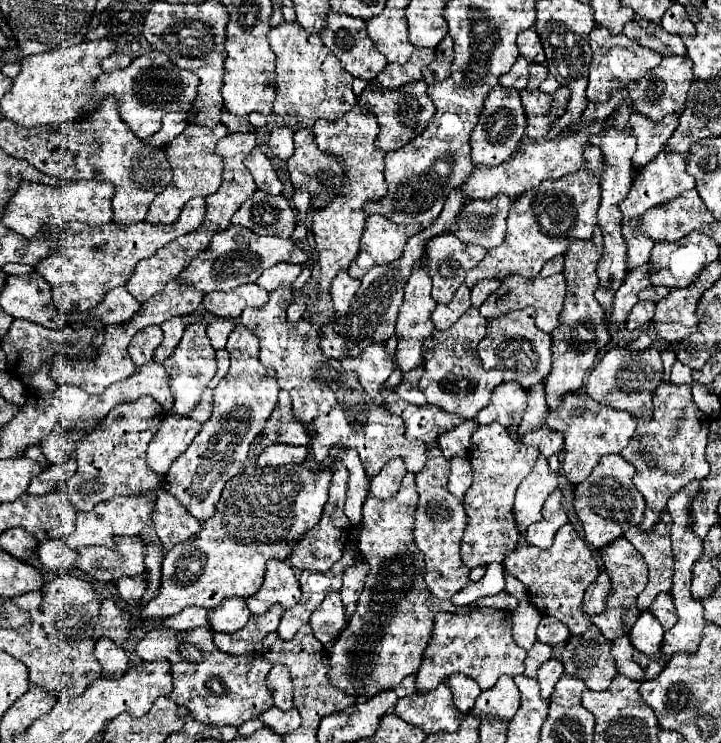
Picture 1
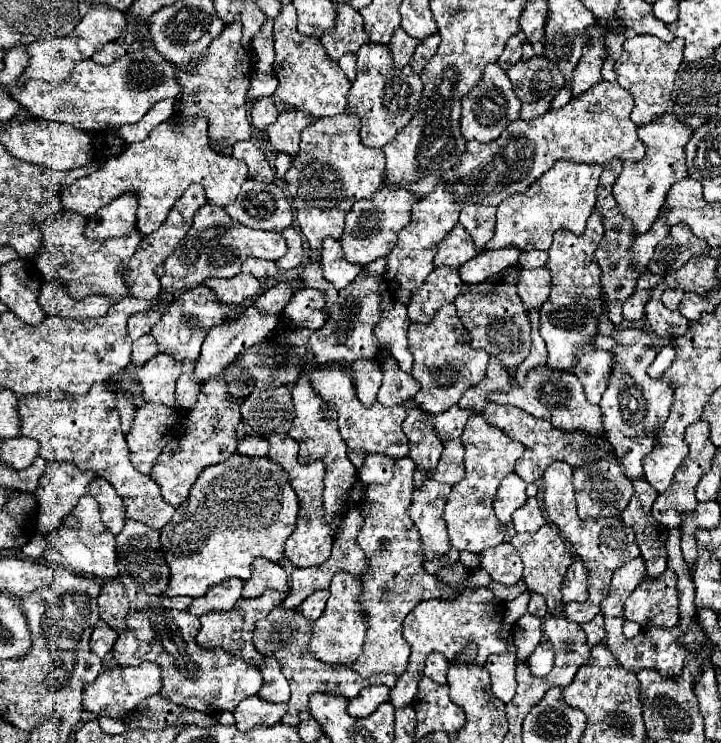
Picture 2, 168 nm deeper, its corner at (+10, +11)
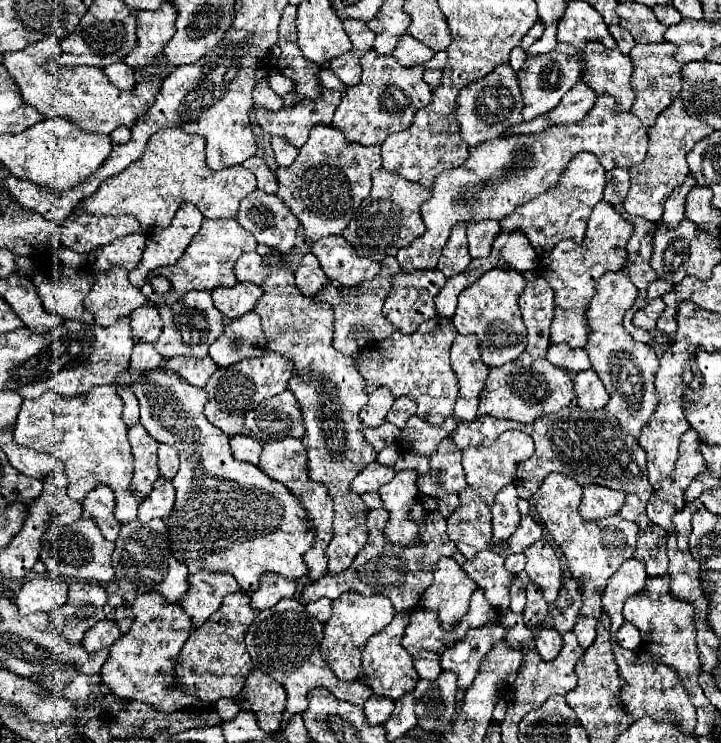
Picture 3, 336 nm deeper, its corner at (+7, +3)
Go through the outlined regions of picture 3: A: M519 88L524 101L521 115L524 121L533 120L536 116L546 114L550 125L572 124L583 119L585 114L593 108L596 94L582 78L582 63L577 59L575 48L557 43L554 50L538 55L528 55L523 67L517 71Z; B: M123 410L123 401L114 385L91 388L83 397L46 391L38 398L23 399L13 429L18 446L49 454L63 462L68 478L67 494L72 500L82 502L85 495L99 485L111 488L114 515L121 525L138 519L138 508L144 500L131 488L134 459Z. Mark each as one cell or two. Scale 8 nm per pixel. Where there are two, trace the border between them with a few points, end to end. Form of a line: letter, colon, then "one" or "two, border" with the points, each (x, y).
A: two, border (581, 76), (562, 96), (558, 104), (550, 112), (545, 113)
B: one

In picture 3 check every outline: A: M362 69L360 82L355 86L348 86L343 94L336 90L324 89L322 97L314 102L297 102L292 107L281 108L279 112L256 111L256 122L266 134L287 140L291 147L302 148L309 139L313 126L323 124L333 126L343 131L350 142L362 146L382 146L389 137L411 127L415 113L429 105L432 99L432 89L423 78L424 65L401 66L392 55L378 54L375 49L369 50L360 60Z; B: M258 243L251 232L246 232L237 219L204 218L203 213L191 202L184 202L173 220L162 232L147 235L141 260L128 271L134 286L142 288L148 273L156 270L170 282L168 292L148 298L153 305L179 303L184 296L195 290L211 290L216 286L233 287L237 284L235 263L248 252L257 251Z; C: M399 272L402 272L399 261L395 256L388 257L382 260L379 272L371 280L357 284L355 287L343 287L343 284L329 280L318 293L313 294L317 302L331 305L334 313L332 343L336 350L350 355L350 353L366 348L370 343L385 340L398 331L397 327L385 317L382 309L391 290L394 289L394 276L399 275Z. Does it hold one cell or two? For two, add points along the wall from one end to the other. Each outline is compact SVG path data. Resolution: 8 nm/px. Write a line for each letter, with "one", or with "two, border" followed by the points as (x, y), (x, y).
A: two, border (342, 94), (339, 103), (334, 109), (330, 125)
B: two, border (204, 218), (201, 221), (200, 227), (176, 261), (171, 265), (159, 267), (157, 270)
C: one

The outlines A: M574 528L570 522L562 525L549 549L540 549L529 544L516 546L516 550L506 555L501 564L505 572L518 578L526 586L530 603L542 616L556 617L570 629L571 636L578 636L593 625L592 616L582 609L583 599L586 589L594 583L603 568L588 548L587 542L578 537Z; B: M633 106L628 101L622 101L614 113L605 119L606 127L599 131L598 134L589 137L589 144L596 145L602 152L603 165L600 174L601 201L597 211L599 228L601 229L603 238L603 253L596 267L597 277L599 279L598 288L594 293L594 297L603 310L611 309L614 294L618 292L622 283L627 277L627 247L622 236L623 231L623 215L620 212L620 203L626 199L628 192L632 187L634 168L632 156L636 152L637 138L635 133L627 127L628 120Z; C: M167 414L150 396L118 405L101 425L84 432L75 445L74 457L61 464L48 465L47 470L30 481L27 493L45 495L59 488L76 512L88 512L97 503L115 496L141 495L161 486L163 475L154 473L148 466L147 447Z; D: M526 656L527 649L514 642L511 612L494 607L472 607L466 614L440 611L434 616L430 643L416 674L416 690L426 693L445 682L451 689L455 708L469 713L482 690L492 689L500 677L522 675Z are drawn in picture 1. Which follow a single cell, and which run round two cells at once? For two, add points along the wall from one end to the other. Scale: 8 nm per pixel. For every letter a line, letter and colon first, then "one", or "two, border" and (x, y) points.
A: one
B: one
C: two, border (75, 457), (76, 468), (74, 473), (65, 478), (58, 485), (59, 487)
D: two, border (445, 681), (451, 674), (457, 672), (469, 676), (482, 689)

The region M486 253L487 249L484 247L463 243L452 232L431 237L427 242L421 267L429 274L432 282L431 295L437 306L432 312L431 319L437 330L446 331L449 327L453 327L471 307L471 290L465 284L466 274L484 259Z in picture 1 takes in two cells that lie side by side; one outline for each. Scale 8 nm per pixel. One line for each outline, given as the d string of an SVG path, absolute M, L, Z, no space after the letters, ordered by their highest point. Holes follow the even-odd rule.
M452 232L431 237L425 246L424 262L421 267L430 276L432 282L432 299L437 304L449 303L449 300L454 298L458 287L465 284L466 274L484 259L486 253L487 249L484 249L484 247L463 243Z
M462 284L449 303L437 304L431 316L436 329L446 331L449 327L453 327L454 323L471 307L470 299L471 290L466 287L466 284Z

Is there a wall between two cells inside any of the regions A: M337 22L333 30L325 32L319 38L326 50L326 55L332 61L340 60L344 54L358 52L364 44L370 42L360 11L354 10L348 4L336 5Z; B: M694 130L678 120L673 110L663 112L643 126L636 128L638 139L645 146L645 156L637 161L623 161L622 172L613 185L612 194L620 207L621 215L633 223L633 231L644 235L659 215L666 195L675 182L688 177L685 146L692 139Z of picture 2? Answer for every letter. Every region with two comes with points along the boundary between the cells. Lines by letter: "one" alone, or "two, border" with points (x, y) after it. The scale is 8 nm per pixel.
A: one
B: one

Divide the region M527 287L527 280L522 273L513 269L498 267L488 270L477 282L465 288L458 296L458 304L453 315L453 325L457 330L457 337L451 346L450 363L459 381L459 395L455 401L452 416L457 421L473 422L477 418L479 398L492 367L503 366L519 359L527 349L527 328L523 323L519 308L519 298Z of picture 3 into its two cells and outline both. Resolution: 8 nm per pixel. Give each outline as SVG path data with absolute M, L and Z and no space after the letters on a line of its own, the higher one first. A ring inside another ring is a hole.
M498 267L488 270L477 282L458 296L453 325L458 335L475 334L479 341L481 360L492 367L503 366L519 359L527 349L527 328L519 308L519 298L527 287L522 273Z
M475 334L457 335L451 346L450 363L459 381L459 395L452 416L457 421L473 422L477 418L479 398L492 366L481 360Z

